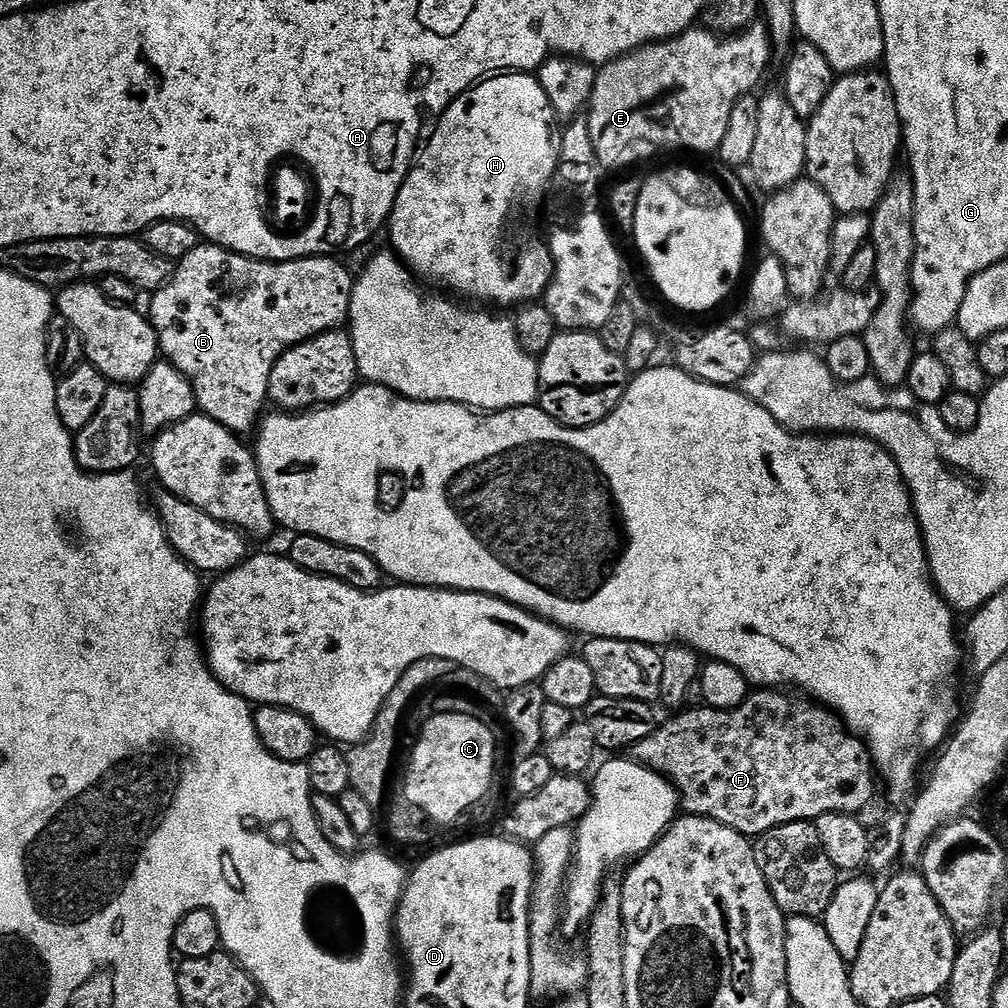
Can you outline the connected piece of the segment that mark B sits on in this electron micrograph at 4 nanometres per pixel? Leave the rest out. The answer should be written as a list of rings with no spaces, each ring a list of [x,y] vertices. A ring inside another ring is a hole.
[[[207,242],[197,244],[194,250],[190,250],[190,254],[186,254],[186,258],[179,260],[175,265],[172,277],[151,297],[152,312],[150,311],[150,319],[152,328],[156,331],[159,355],[167,363],[173,364],[188,379],[196,395],[197,409],[203,415],[214,418],[214,422],[226,426],[230,431],[237,434],[245,434],[244,432],[248,431],[251,433],[257,427],[258,421],[265,411],[265,409],[263,410],[264,404],[269,403],[268,383],[270,382],[270,370],[274,368],[274,362],[288,348],[298,346],[323,332],[337,331],[343,325],[340,323],[345,323],[348,320],[354,276],[343,263],[340,265],[338,261],[339,259],[330,256],[304,256],[301,260],[255,260],[249,256],[243,256]]]

